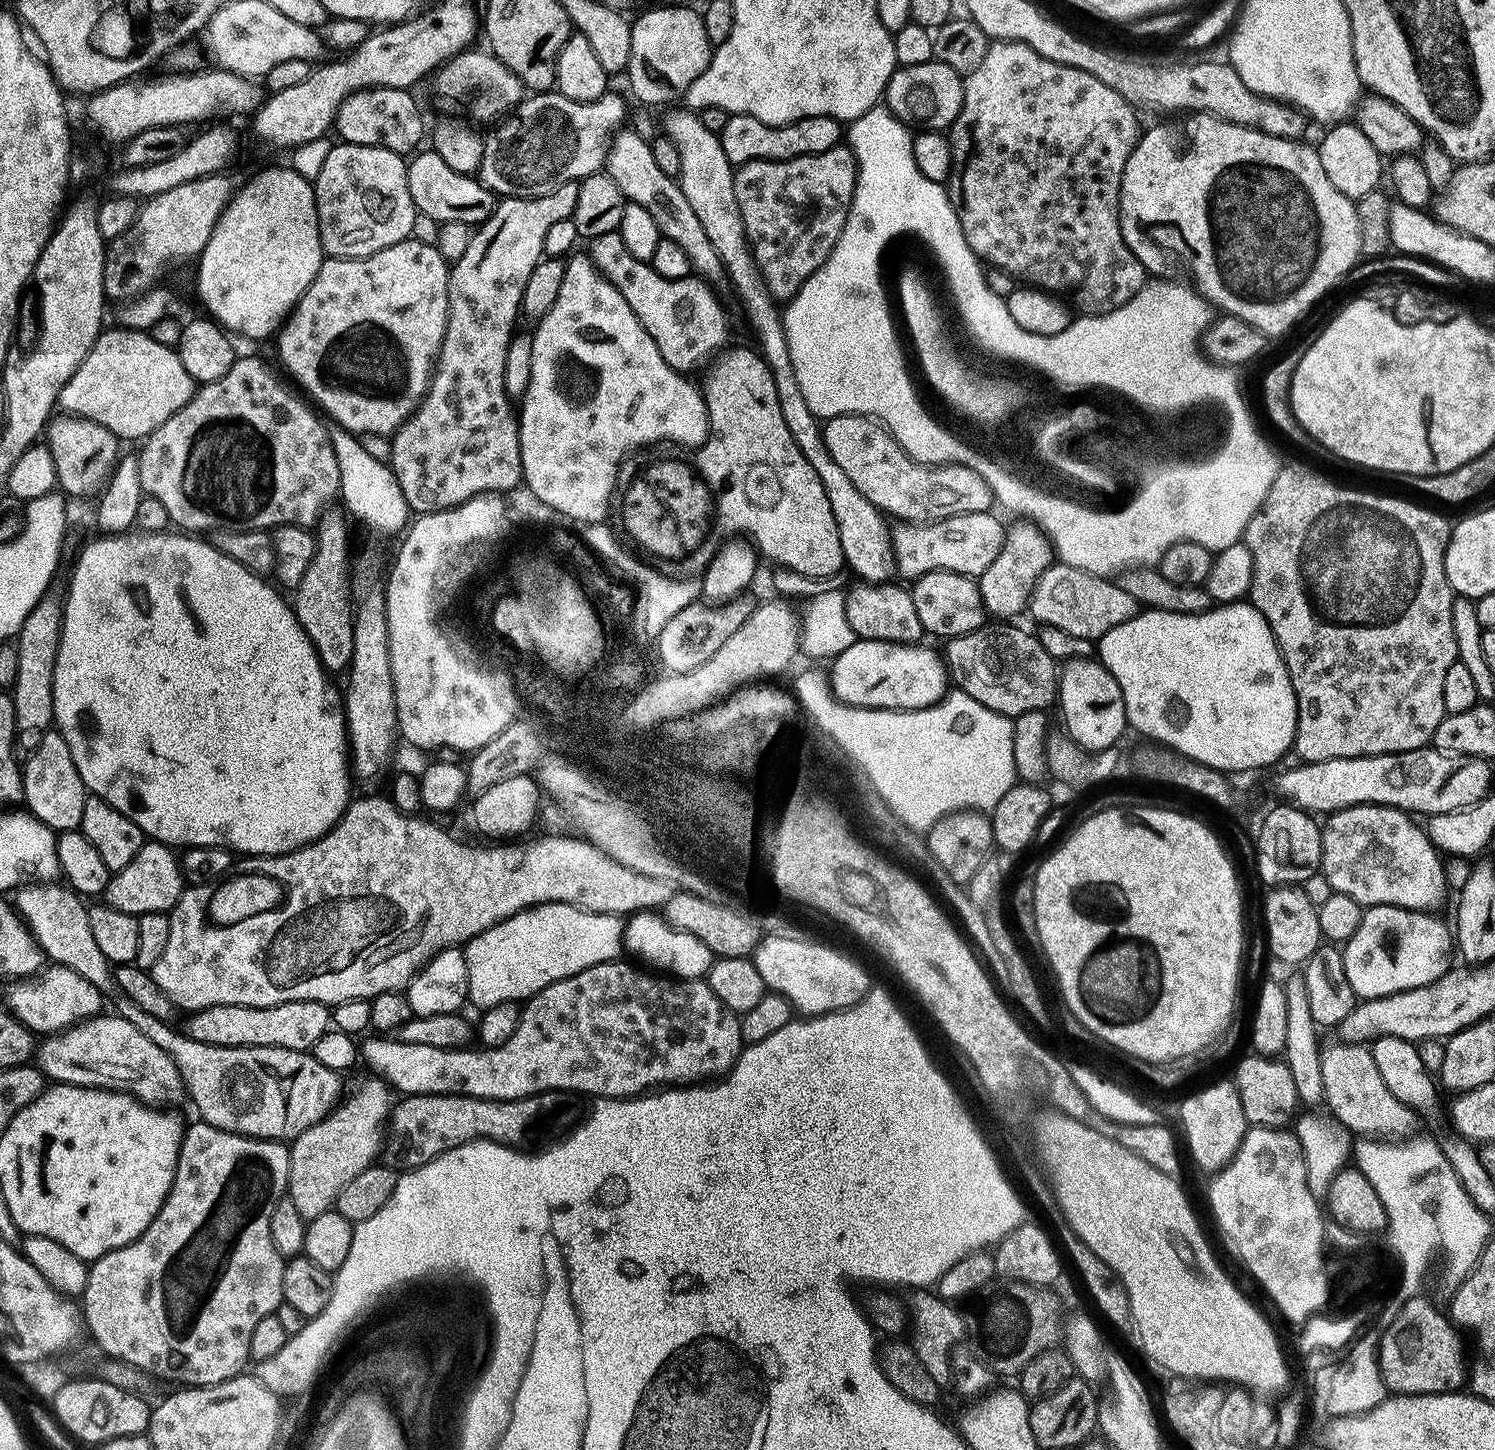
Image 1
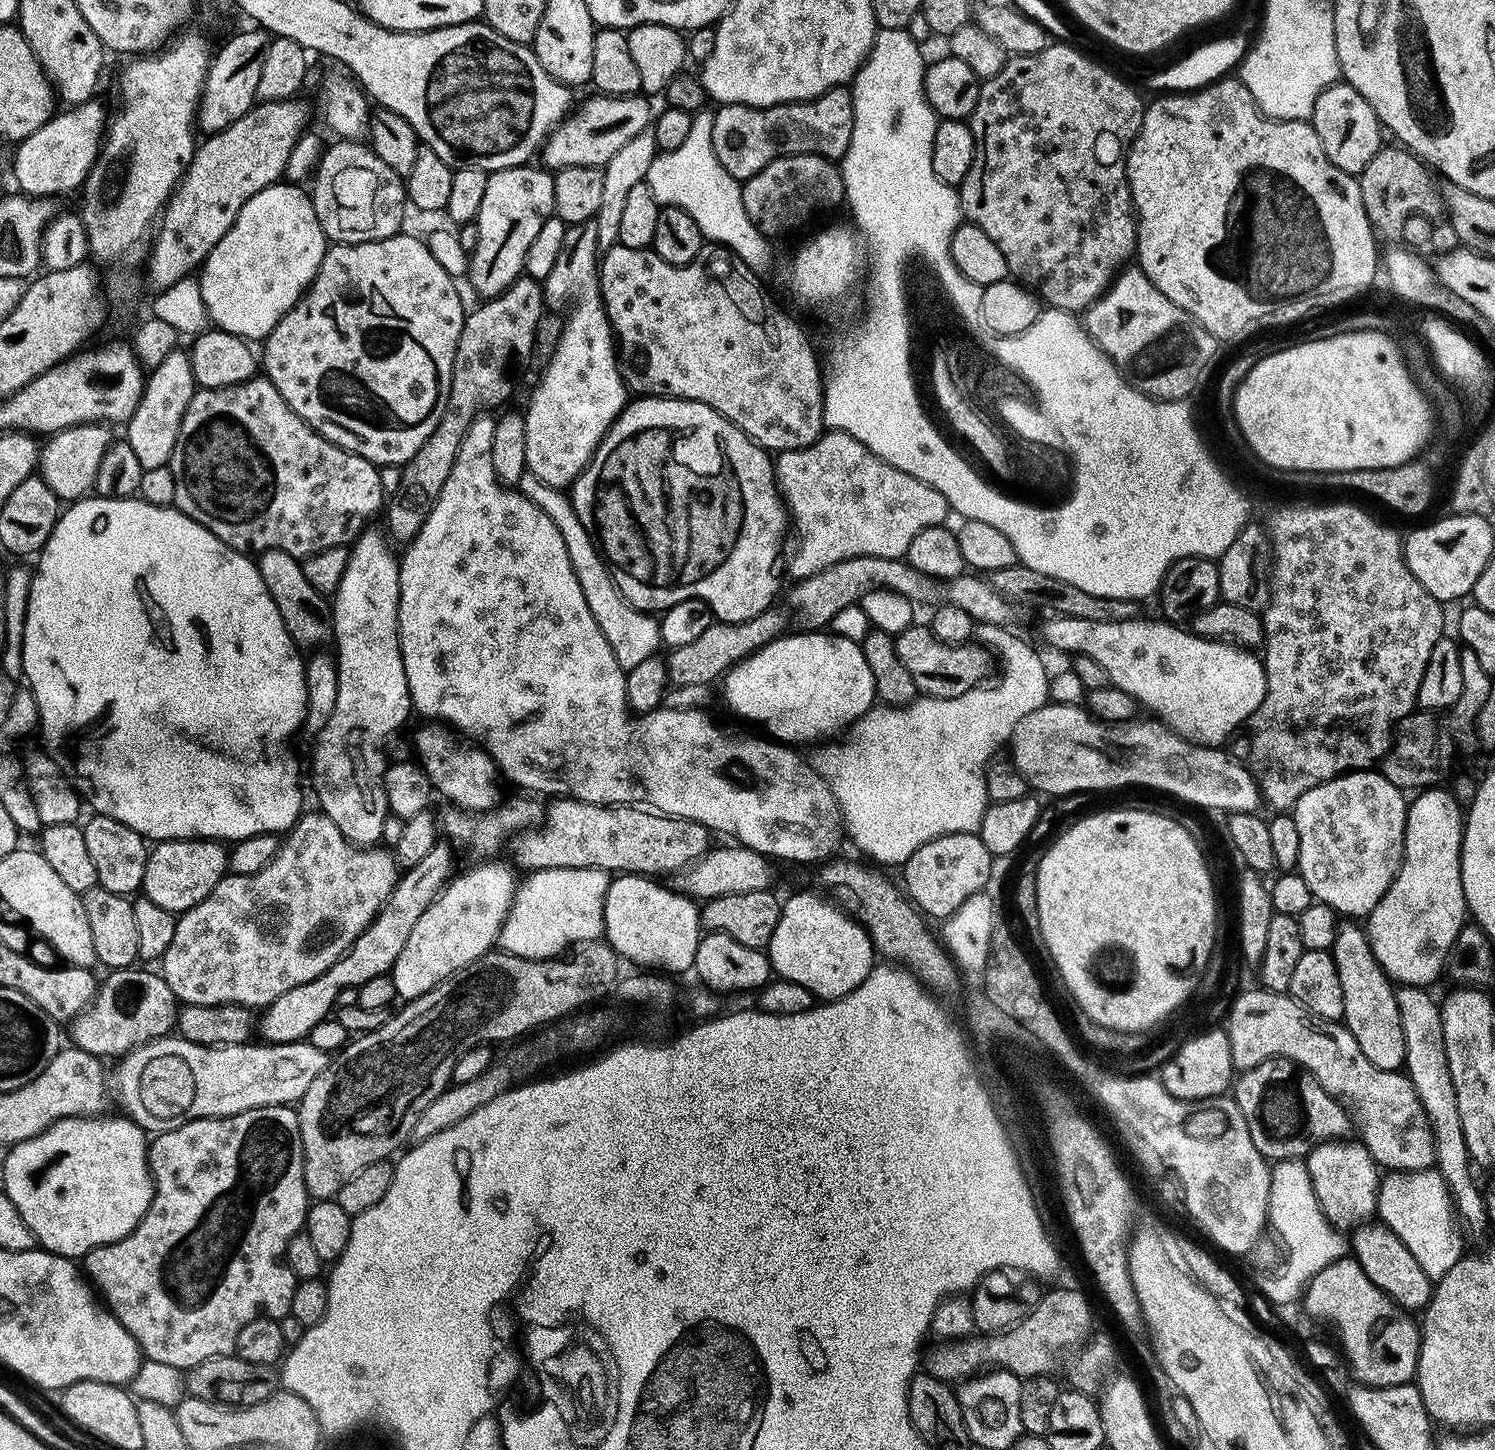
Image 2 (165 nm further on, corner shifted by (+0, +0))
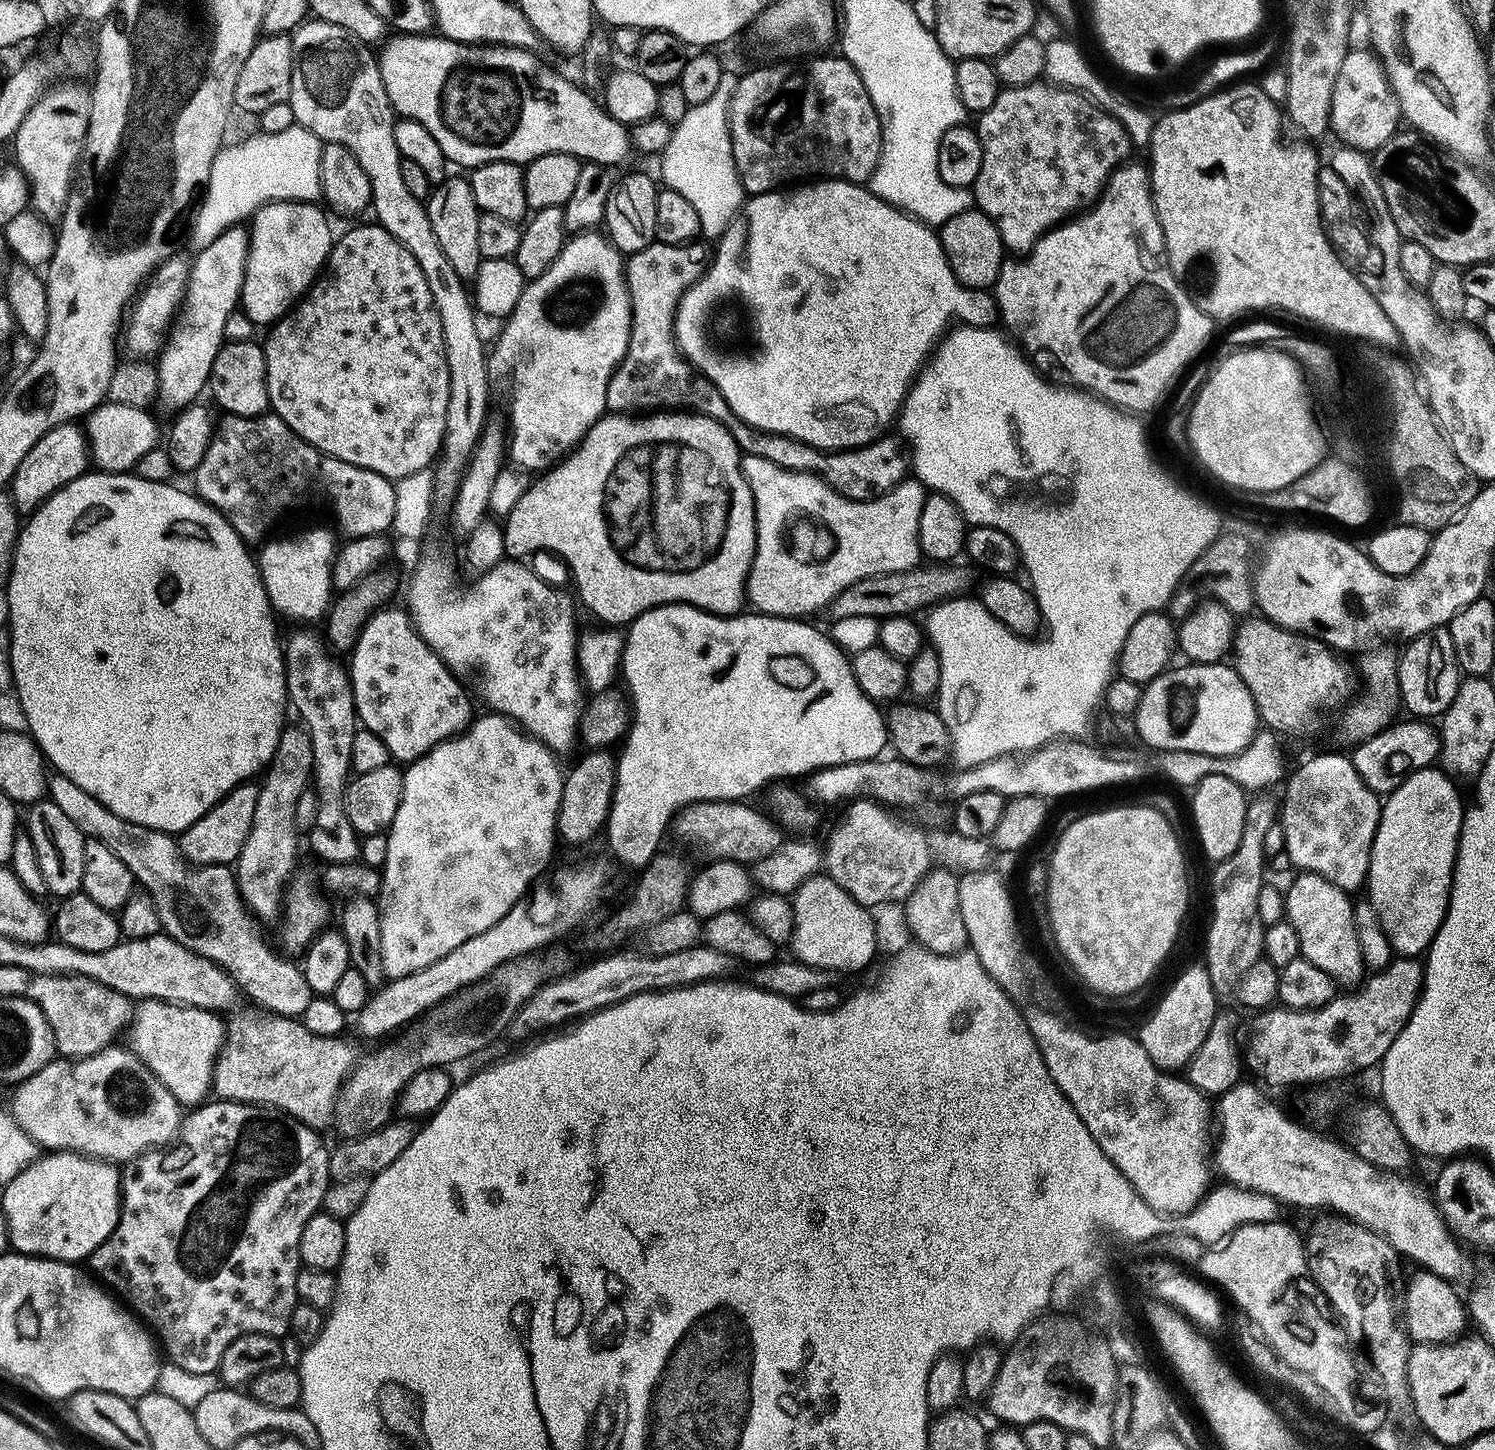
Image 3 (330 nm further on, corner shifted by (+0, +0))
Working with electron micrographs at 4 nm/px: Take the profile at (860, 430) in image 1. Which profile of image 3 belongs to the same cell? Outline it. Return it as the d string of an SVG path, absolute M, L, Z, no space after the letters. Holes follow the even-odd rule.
M744 456L740 462L740 468L744 471L746 482L754 494L754 510L756 511L756 553L754 562L750 566L748 575L748 587L746 589L746 600L749 605L753 604L757 613L765 616L786 616L789 618L808 618L811 612L818 613L828 607L831 600L842 590L854 586L854 582L859 582L872 575L894 574L896 571L908 571L917 567L921 563L920 543L918 542L918 518L922 518L922 506L926 489L919 480L906 478L898 486L894 486L886 494L882 494L873 500L851 500L842 494L838 494L828 485L824 479L816 476L813 472L795 472L786 470L782 466L774 466L766 458L757 456Z

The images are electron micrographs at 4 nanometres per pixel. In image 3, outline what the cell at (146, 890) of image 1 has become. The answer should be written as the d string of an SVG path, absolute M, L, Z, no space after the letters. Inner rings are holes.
M245 782L234 789L229 796L224 796L202 819L194 822L194 826L179 833L178 843L182 855L191 864L231 865L237 861L250 836L258 796L259 787L252 782Z

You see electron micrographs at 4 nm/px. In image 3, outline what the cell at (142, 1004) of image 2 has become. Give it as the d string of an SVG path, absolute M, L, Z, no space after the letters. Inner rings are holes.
M141 999L135 1005L132 1024L126 1029L127 1047L132 1051L144 1067L152 1071L166 1087L170 1094L185 1109L191 1110L207 1101L212 1087L212 1071L216 1065L216 1057L220 1055L220 1048L224 1045L223 1019L215 1011L204 1008L192 1008L189 1004L171 1004L168 1000Z

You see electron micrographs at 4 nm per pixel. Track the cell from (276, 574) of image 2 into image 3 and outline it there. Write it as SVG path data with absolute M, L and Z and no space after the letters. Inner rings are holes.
M308 626L285 639L283 650L289 705L294 706L307 728L313 752L312 786L318 798L314 822L318 834L310 838L315 854L332 866L355 863L360 857L360 838L346 806L346 789L352 772L352 746L358 729L349 671L332 656L325 639Z

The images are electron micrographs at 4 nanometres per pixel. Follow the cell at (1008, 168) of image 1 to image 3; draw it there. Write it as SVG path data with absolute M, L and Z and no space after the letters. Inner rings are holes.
M1044 78L1035 80L1034 83L1026 86L1001 87L998 98L994 98L994 106L990 106L990 110L979 113L978 120L980 120L980 124L975 125L975 130L982 142L982 170L978 170L976 183L971 187L974 204L994 222L998 234L1001 235L1001 242L1004 243L1005 249L1012 254L1028 253L1036 245L1036 239L1043 236L1048 229L1064 223L1065 220L1077 215L1081 210L1095 204L1113 172L1129 159L1128 151L1133 151L1134 148L1131 138L1126 134L1126 130L1120 124L1117 116L1104 111L1099 104L1093 102L1084 93L1051 83Z

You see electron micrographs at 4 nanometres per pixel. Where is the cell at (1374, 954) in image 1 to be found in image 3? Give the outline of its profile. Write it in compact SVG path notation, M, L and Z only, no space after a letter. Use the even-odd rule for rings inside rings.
M1433 766L1418 770L1402 780L1395 790L1387 793L1372 843L1366 899L1377 911L1381 928L1388 937L1393 953L1401 957L1416 958L1427 953L1428 945L1442 926L1448 909L1448 897L1452 894L1452 871L1456 868L1456 847L1460 841L1466 804L1460 801L1460 792L1455 782L1438 769Z

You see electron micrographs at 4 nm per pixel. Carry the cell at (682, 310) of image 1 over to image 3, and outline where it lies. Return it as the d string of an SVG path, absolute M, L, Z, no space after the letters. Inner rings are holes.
M654 242L627 257L624 277L628 283L628 297L632 307L632 329L628 331L626 354L620 359L620 364L610 378L610 386L606 390L607 411L612 414L648 414L653 410L691 410L701 416L709 416L711 420L719 420L728 429L744 456L766 458L774 462L774 466L782 466L786 470L813 472L824 479L838 494L851 500L873 500L901 484L910 472L910 452L903 439L895 435L894 437L885 435L877 439L870 448L872 460L827 460L824 457L827 455L821 449L806 442L789 436L776 436L772 432L760 432L749 424L742 423L730 410L726 398L722 398L720 391L681 356L680 348L676 345L676 307L680 305L685 290L704 274L706 256L704 260L704 248L698 243L668 245Z

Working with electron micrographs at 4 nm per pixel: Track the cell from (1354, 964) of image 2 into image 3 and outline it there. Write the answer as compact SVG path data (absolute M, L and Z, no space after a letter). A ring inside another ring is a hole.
M1300 872L1297 877L1297 880L1286 888L1284 910L1286 920L1297 932L1299 955L1314 962L1314 966L1326 970L1326 974L1330 974L1330 978L1335 980L1337 985L1359 985L1365 979L1366 967L1355 926L1354 904L1349 893L1313 872Z

